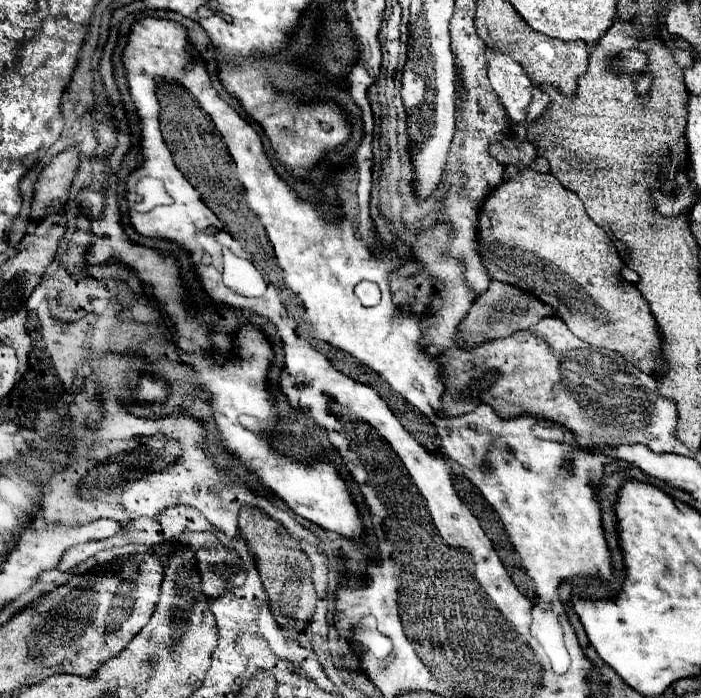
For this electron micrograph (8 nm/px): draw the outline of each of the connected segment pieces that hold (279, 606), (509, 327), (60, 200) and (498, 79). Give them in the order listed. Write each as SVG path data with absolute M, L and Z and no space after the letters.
M244 507L240 511L240 535L248 541L250 553L258 561L262 585L268 593L268 601L272 605L272 611L276 615L278 625L282 625L290 637L298 635L300 631L306 629L306 623L312 619L314 609L316 609L316 591L314 591L314 581L312 581L312 563L308 555L300 549L300 541L294 539L284 525L280 525L276 519L266 517L260 509Z
M492 281L488 291L474 301L468 317L460 323L462 341L468 345L480 345L496 337L512 335L518 329L528 329L532 325L538 325L542 319L552 317L552 315L556 315L556 311L550 305L544 305L538 297L530 297L530 293L520 291L514 285Z
M74 145L56 157L52 157L44 169L40 171L40 177L34 187L34 201L32 201L32 213L30 217L46 217L52 213L58 213L66 207L68 191L72 187L74 175L80 165L80 147Z
M488 49L486 57L488 57L488 77L494 91L504 103L510 119L522 121L526 115L526 107L530 103L530 89L532 89L530 77L508 55L500 55Z

